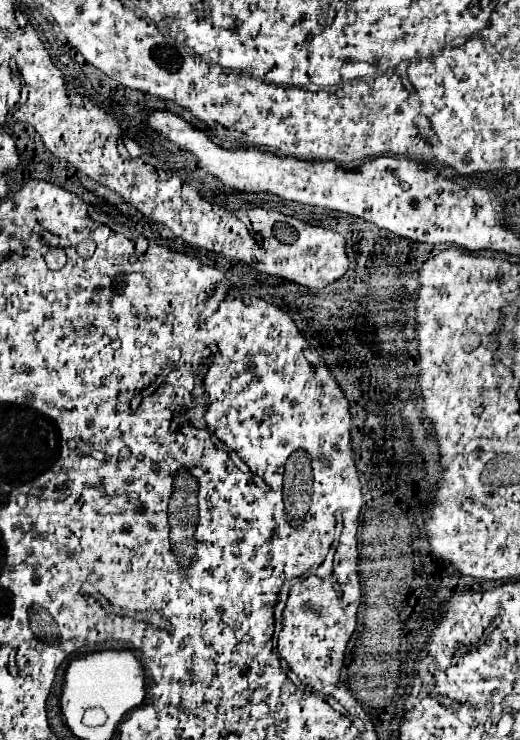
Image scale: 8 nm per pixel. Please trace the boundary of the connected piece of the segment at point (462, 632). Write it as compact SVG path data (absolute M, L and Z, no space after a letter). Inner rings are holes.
M490 588L490 590L484 590L484 592L464 592L460 596L454 596L448 604L446 604L446 614L442 616L442 622L436 626L434 634L431 636L431 641L428 644L430 654L434 660L432 664L428 666L432 668L431 672L436 670L446 670L450 666L452 661L452 654L454 652L454 642L462 642L462 644L472 644L476 642L484 628L490 626L490 620L496 616L498 612L498 604L500 604L500 588Z

